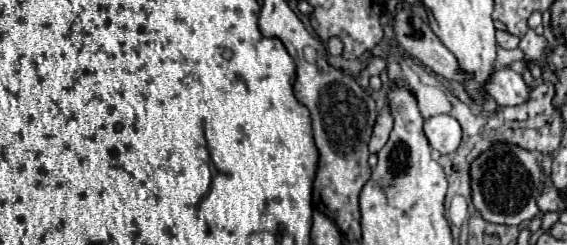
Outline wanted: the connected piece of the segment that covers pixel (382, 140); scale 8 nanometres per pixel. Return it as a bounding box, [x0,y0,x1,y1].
[370,106,392,154]

